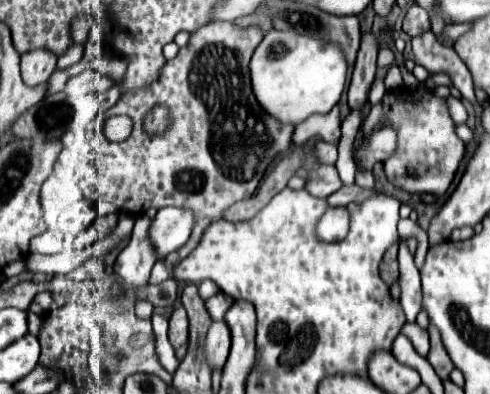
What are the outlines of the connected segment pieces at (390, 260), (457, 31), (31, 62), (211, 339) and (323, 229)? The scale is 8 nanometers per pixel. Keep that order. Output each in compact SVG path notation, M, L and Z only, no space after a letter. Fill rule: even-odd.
M398 244L392 246L386 252L386 256L384 256L382 264L380 264L380 276L382 276L382 280L388 286L392 286L398 280L398 260L396 260L396 254L398 254Z
M464 22L464 24L452 24L452 26L446 26L446 28L444 28L444 34L446 34L448 38L456 40L456 38L460 38L462 34L466 34L470 28L472 28L470 22Z
M32 50L22 56L22 80L28 86L44 84L56 68L56 56L48 50Z
M212 322L208 328L208 336L204 338L204 356L214 370L224 368L228 350L230 350L230 330L224 322Z
M328 208L316 224L316 236L324 242L336 242L342 240L348 234L348 222L350 214L346 208Z

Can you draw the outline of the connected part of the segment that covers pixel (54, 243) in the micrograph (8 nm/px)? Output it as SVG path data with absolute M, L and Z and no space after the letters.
M44 232L44 234L36 236L36 238L32 238L32 242L30 242L30 252L54 254L54 252L60 252L60 250L62 250L62 240L56 238L50 232Z

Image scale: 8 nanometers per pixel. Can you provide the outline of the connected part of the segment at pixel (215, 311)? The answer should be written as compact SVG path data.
M218 292L216 296L212 296L212 298L208 298L206 300L206 312L210 314L210 318L212 320L222 320L224 318L224 314L226 314L226 310L232 306L232 298L228 298L226 294L222 294L222 292Z

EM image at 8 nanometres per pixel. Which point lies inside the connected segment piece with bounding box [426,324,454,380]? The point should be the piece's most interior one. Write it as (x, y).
(438, 357)

